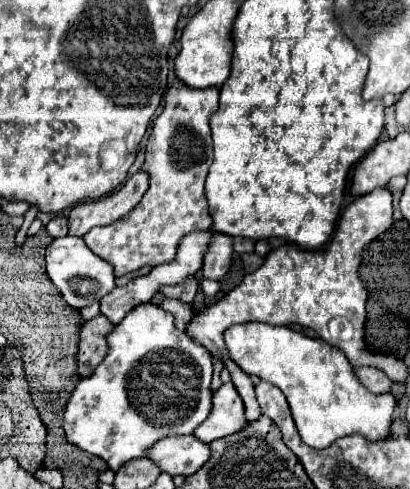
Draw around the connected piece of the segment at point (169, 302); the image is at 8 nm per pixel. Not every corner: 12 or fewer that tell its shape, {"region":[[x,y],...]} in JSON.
{"region":[[163,299],[161,307],[175,317],[175,327],[185,331],[191,311],[185,303]]}

